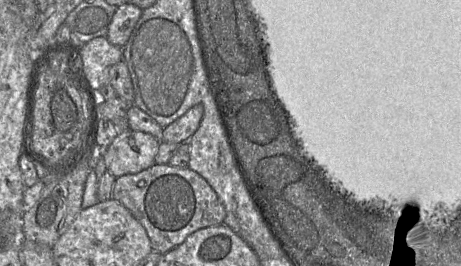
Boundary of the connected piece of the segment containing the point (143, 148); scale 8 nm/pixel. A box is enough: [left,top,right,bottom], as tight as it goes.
[103,130,160,178]

